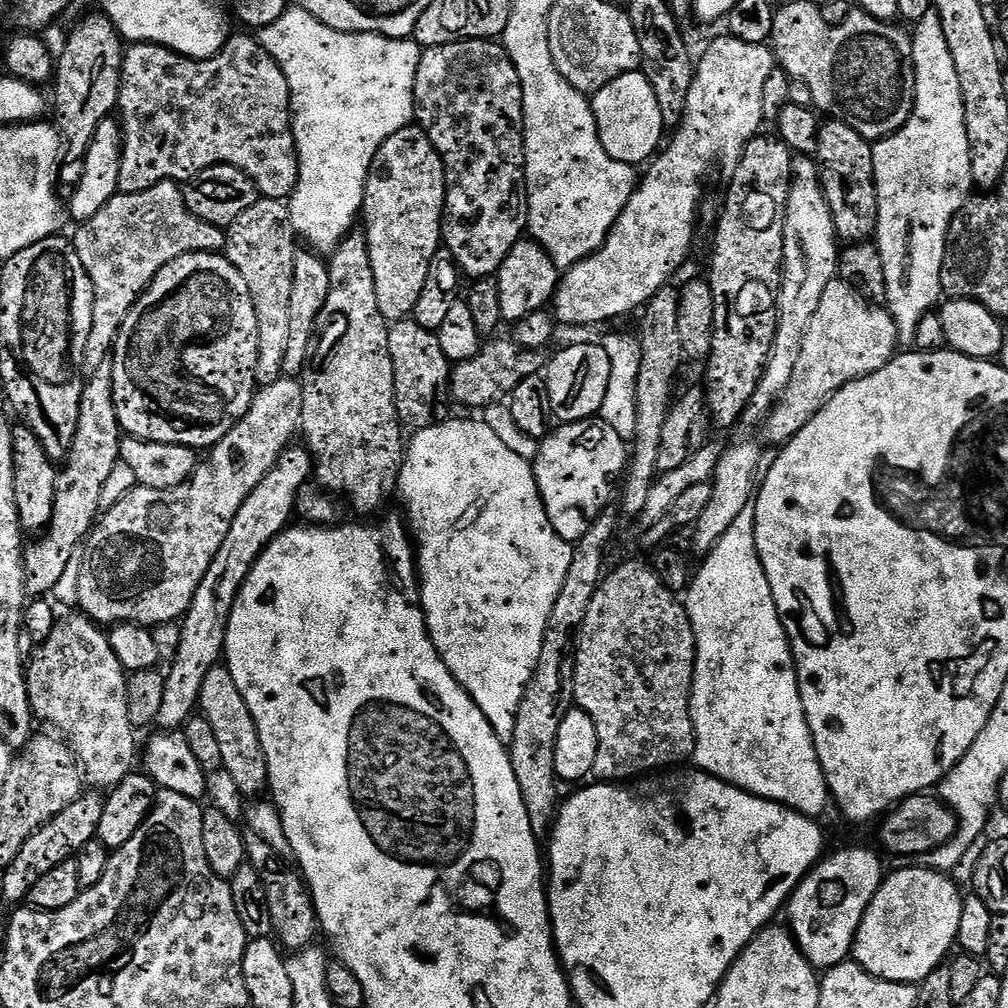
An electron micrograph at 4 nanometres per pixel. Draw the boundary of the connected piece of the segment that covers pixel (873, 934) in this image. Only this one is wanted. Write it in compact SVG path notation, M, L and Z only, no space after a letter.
M919 866L889 871L864 912L851 959L883 980L919 985L949 959L948 951L957 943L965 897L952 879L934 868Z

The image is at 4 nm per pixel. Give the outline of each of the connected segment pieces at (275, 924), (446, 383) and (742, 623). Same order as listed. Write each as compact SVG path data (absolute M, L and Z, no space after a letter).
M251 830L245 831L244 845L248 855L247 863L251 864L254 870L258 870L258 874L266 886L266 898L270 898L272 927L279 943L288 950L309 947L315 941L312 939L315 938L316 932L318 936L318 921L312 894L308 891L308 885L303 875L285 857L280 856L278 850L274 850L266 843L262 834Z
M409 318L402 321L397 321L388 331L388 341L390 342L390 356L394 365L394 382L395 382L395 409L398 410L399 420L401 425L411 431L427 431L427 429L439 423L444 423L449 417L450 406L452 407L451 399L451 361L448 361L445 354L442 353L441 343L438 342L436 333L426 330L422 326L418 326L415 319Z
M747 504L734 518L730 528L722 534L722 538L703 557L704 565L695 569L694 575L686 589L686 607L688 617L694 630L696 639L696 669L694 670L694 682L692 683L692 725L696 731L696 745L700 748L700 762L696 765L699 771L707 772L710 776L716 776L743 792L752 792L755 796L761 796L767 800L773 800L801 812L803 816L820 818L824 812L824 803L829 803L830 793L828 783L824 777L822 766L818 762L816 743L812 740L810 726L806 722L806 714L802 710L802 698L796 676L796 662L792 659L792 645L788 643L788 635L780 621L780 611L774 602L774 594L770 590L770 582L762 570L762 562L758 558L758 546L756 545L756 505Z

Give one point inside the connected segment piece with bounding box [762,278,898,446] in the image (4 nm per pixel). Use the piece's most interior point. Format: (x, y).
(848, 338)

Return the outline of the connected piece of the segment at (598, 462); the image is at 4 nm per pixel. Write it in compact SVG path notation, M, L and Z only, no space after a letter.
M599 418L561 423L539 441L534 471L550 526L569 542L583 538L586 530L609 507L612 483L621 479L630 460L626 441Z

